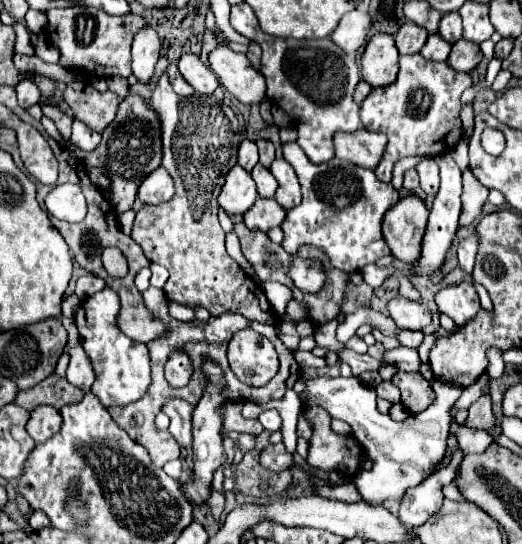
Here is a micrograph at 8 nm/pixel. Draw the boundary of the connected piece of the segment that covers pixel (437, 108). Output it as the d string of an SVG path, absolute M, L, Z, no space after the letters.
M419 53L401 57L397 81L373 89L361 103L363 127L369 131L381 131L389 139L385 153L377 163L377 169L373 169L381 181L391 181L391 169L395 161L403 157L433 157L455 147L463 133L459 119L459 97L467 87L471 87L469 73L457 73L447 63L427 61Z

